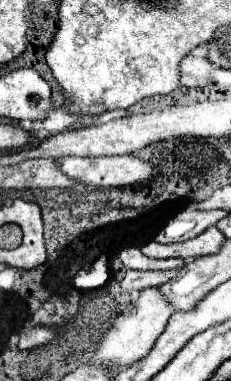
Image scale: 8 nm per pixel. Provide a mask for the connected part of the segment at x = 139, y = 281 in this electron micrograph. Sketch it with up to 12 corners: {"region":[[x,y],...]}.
{"region":[[127,271],[121,287],[141,291],[163,285],[177,271]]}

